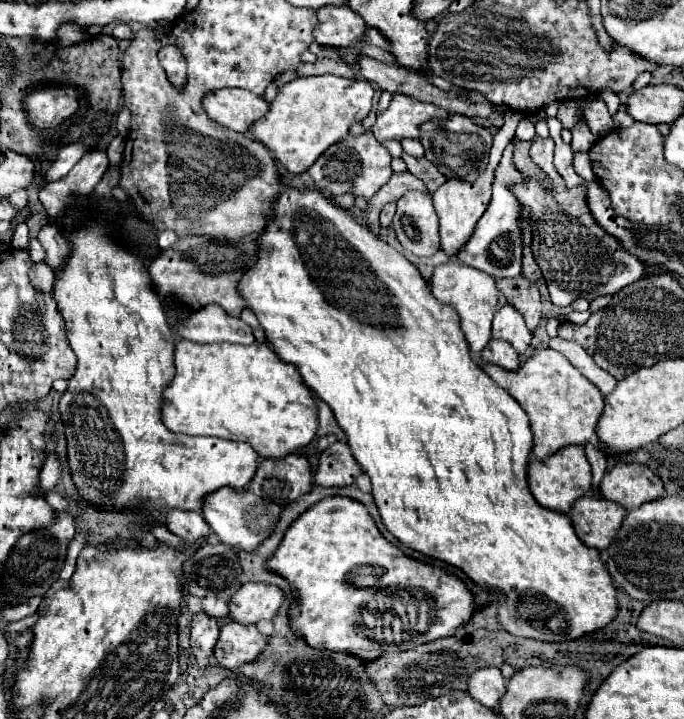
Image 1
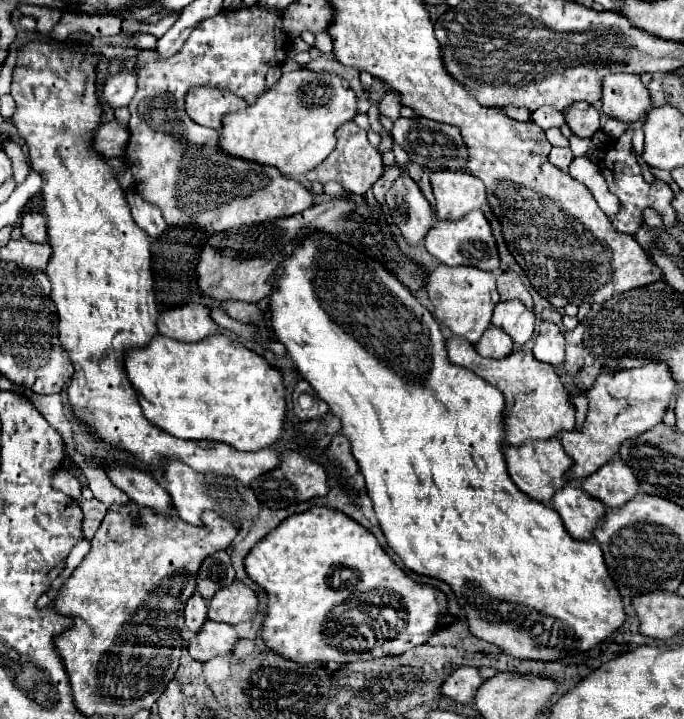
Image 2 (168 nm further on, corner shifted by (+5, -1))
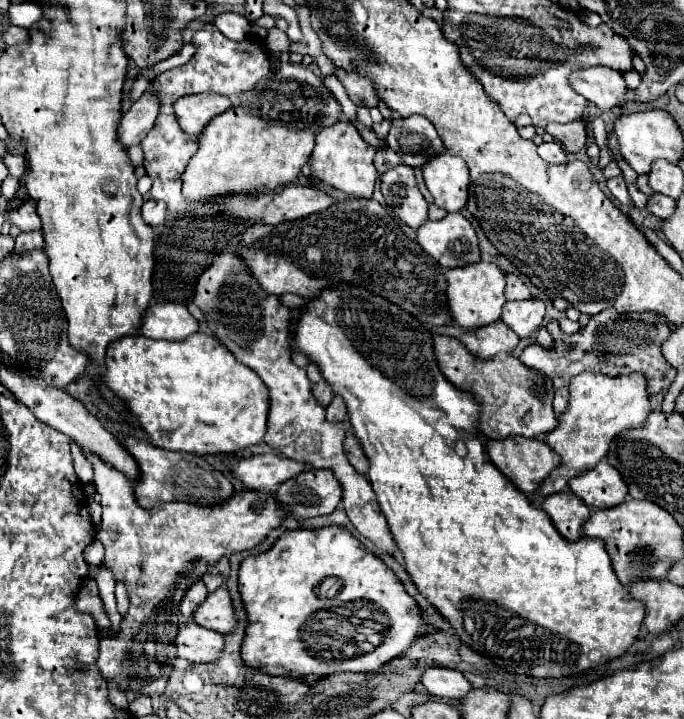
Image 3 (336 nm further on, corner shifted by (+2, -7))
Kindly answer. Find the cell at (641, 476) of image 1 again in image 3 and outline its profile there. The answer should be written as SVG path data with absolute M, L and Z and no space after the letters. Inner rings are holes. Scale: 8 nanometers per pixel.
M606 460L596 464L584 476L576 476L568 482L568 488L592 510L612 508L626 500L628 488L620 472Z

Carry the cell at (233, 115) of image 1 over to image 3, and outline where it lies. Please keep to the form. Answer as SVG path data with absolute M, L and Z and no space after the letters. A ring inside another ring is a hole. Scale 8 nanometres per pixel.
M190 94L176 100L174 116L186 134L198 136L208 124L208 120L226 112L230 106L230 100L222 94Z

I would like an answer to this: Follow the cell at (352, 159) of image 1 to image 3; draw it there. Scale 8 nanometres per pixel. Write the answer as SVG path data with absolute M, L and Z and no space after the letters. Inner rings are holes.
M338 120L330 128L320 130L308 164L312 168L312 176L332 184L336 190L342 190L352 196L372 198L374 184L378 178L378 172L374 168L374 148L362 140L358 130L348 120Z

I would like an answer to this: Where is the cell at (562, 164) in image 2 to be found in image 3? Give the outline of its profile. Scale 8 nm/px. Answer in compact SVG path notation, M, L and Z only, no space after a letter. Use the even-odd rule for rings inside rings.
M542 142L538 146L538 154L548 162L548 164L564 164L568 158L566 158L566 150L556 144L556 142Z

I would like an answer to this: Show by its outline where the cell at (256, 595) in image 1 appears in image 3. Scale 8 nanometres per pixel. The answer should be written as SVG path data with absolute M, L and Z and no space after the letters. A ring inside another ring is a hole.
M218 588L216 592L208 594L208 598L200 604L200 608L196 608L192 620L204 628L216 630L220 634L228 634L236 626L236 618L226 588Z

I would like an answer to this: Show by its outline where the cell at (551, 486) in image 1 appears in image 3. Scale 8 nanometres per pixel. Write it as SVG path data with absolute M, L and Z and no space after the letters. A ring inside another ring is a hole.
M508 436L508 440L490 440L488 442L490 462L524 494L534 494L538 484L560 464L560 456L546 446L542 440L524 440L524 436Z

